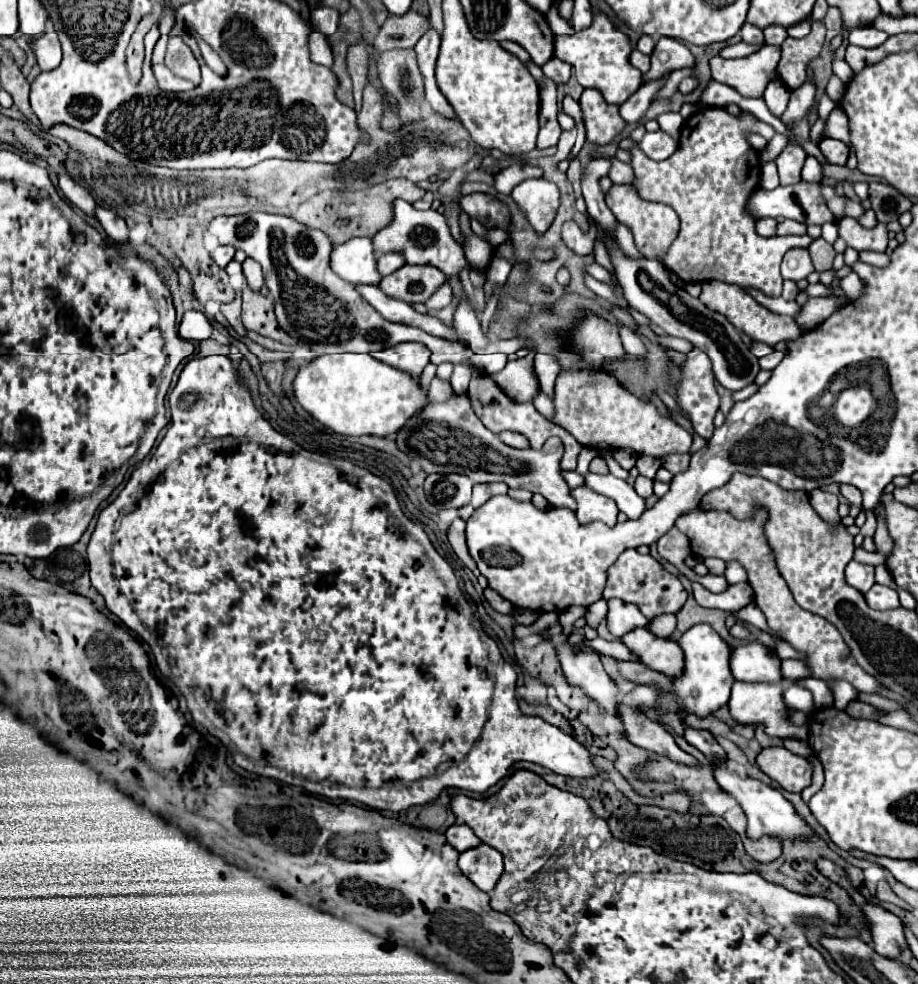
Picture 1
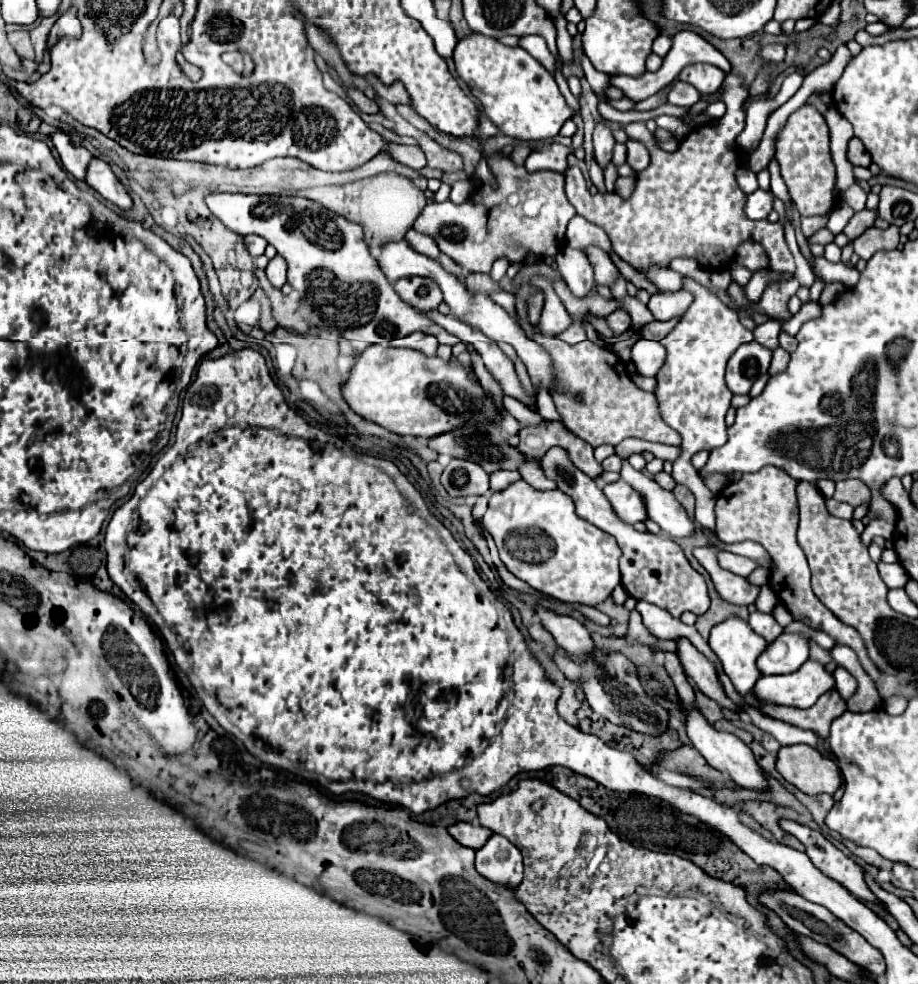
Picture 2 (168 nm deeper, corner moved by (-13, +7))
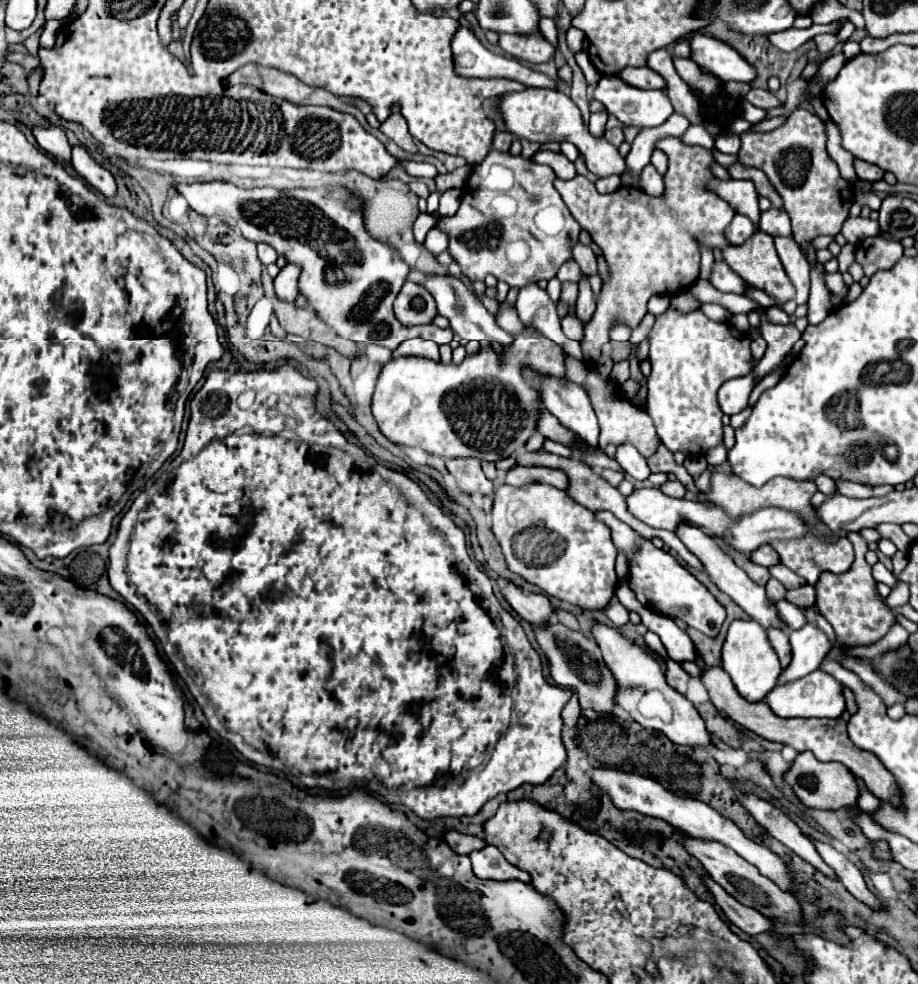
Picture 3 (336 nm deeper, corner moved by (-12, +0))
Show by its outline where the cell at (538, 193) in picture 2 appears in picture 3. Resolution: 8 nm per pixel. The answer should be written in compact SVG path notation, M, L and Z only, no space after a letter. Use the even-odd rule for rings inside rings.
M495 149L489 151L483 163L473 167L464 185L459 211L451 217L439 217L435 225L447 231L449 253L461 265L467 279L485 281L487 275L495 275L511 287L525 287L527 283L555 277L559 267L571 259L569 243L575 243L573 237L579 235L581 227L569 215L569 209L557 193L553 185L555 179L551 167ZM533 233L539 233L539 237ZM517 239L525 239L531 253L525 263L511 265L505 257L505 245Z

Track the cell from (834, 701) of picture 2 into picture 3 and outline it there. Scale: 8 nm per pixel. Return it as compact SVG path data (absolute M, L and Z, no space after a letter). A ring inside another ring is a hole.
M703 661L697 663L701 667L701 683L705 685L707 693L709 693L709 699L711 703L717 707L719 713L731 717L735 723L739 723L741 727L757 733L759 737L767 739L767 741L777 741L777 743L783 743L783 745L789 745L797 751L811 751L819 761L837 761L837 763L843 763L851 773L859 775L869 791L879 797L881 801L891 801L891 803L899 803L899 797L897 797L897 787L895 787L895 781L893 781L893 775L881 765L881 761L873 755L873 753L867 753L867 751L861 751L859 747L855 747L851 743L851 739L847 737L847 727L843 727L843 719L781 719L779 715L773 715L771 707L761 701L761 703L749 703L745 701L737 689L733 687L729 675L721 669L721 667L709 667L705 665Z

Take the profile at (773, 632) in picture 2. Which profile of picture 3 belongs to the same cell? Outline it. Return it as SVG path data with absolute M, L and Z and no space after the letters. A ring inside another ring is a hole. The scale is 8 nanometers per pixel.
M773 629L773 631L767 631L767 639L771 643L771 647L775 649L779 661L781 661L781 667L785 667L789 663L789 653L791 653L791 647L789 647L789 637L785 631L781 629Z

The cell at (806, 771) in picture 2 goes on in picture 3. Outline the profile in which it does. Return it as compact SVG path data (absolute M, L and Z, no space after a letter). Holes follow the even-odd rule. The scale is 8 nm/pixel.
M803 751L795 757L791 767L783 773L783 781L793 789L793 793L801 799L801 803L811 809L841 809L847 805L855 805L859 795L855 777L847 771L845 765L833 761L823 763L815 759L811 751Z

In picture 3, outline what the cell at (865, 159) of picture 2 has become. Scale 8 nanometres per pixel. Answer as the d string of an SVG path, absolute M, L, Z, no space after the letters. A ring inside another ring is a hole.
M855 159L855 171L859 179L865 181L881 181L883 179L883 169L879 169L873 163L863 163L863 159Z

